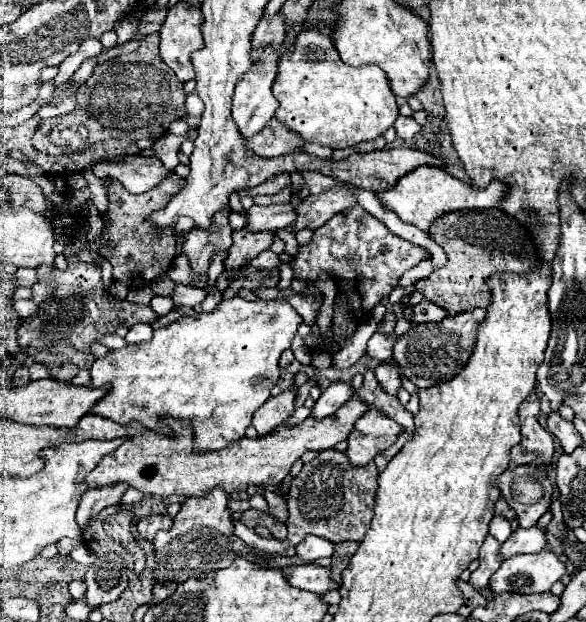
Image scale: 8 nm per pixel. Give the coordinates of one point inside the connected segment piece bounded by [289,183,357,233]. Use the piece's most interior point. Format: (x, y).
(316, 210)

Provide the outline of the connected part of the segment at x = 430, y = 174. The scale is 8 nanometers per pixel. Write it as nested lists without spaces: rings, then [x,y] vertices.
[[[421,165],[407,175],[403,175],[393,187],[375,193],[377,199],[393,209],[401,221],[415,225],[421,231],[427,231],[431,221],[443,213],[457,211],[457,209],[487,209],[487,207],[497,207],[501,197],[505,195],[505,185],[499,181],[491,181],[485,189],[475,189],[455,177],[451,177],[445,169],[433,167],[433,165]]]

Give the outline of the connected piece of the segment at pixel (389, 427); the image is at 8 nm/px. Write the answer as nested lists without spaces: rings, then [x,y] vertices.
[[[369,409],[363,417],[359,417],[353,431],[349,433],[345,455],[349,457],[349,463],[353,467],[367,465],[369,461],[373,461],[377,453],[393,445],[399,433],[401,433],[401,425],[385,417],[385,413],[377,409]]]

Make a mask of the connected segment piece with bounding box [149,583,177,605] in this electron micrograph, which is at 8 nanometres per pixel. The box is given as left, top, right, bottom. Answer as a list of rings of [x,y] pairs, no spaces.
[[[155,583],[155,587],[153,587],[153,601],[149,603],[149,605],[153,605],[153,603],[159,603],[161,599],[165,599],[169,593],[173,593],[175,591],[175,583],[169,583],[169,585],[161,585],[161,583]]]

